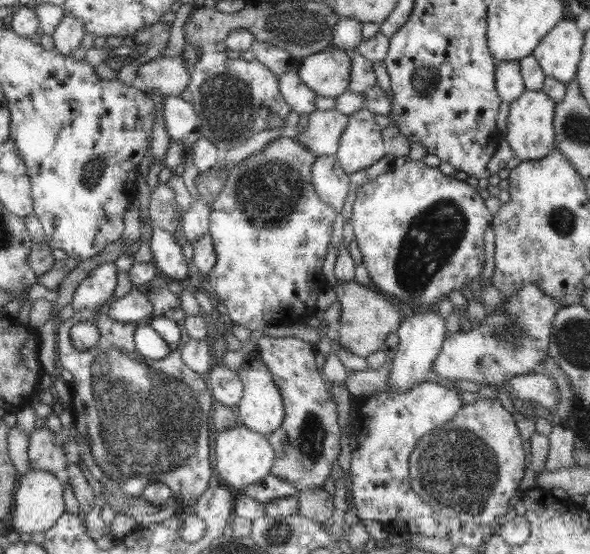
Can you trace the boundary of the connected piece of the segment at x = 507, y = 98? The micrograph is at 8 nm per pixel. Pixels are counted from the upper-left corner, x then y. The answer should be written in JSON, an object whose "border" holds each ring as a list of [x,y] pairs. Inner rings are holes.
{"border":[[[498,61],[494,75],[496,91],[502,102],[510,104],[524,93],[526,87],[520,75],[520,61]]]}

